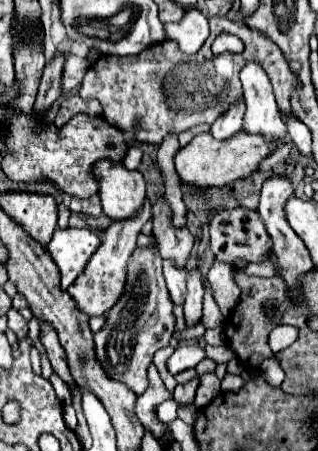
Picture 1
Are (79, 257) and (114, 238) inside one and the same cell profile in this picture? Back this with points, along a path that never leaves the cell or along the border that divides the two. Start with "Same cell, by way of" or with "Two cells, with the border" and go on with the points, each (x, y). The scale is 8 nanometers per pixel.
Two cells, with the border (66, 291), (79, 275), (84, 274), (89, 261), (99, 250), (103, 242), (99, 233)

